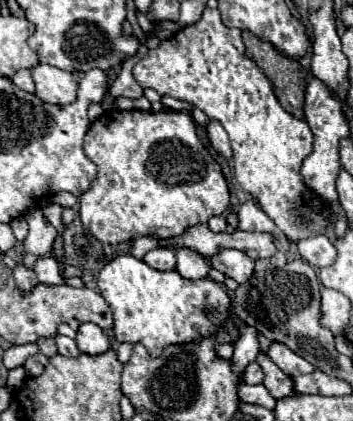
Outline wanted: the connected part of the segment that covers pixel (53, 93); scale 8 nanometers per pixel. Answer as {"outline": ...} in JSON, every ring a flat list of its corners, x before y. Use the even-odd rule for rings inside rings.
{"outline":[[39,63,31,69,35,81,35,95,53,105,69,105,77,99,77,81,69,71]]}

